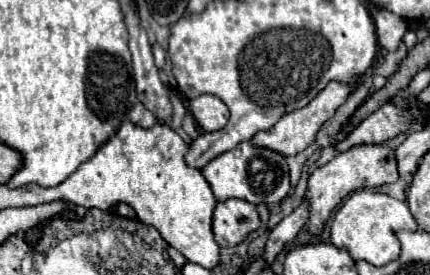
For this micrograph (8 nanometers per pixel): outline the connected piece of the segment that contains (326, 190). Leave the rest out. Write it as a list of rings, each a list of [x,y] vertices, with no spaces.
[[[361,143],[361,145],[353,145],[347,151],[337,153],[337,157],[333,161],[329,161],[327,165],[315,169],[309,177],[309,185],[307,185],[307,193],[305,197],[311,203],[311,215],[307,221],[307,229],[311,233],[319,233],[323,223],[331,217],[331,213],[341,205],[341,201],[357,191],[357,189],[367,189],[367,187],[379,187],[383,183],[393,183],[399,179],[399,171],[397,171],[397,159],[395,159],[395,151],[387,145],[373,145],[373,143]]]

